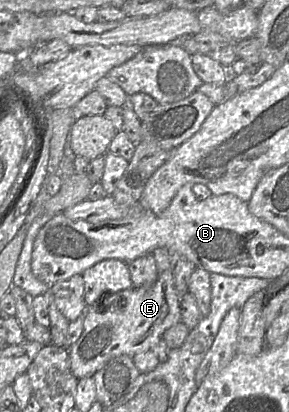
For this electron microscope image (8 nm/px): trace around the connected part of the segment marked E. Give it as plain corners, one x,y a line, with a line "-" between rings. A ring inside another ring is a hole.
173,266
159,273
149,287
117,293
106,309
86,306
83,332
79,339
67,347
71,371
77,379
93,376
108,360
119,355
133,357
154,346
164,332
181,322
180,297
174,283

